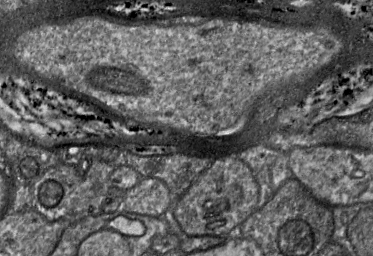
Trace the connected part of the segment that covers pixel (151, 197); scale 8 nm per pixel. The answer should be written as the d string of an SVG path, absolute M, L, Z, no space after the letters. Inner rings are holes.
M142 178L134 187L125 191L124 199L117 211L161 217L170 203L170 191L163 181Z

